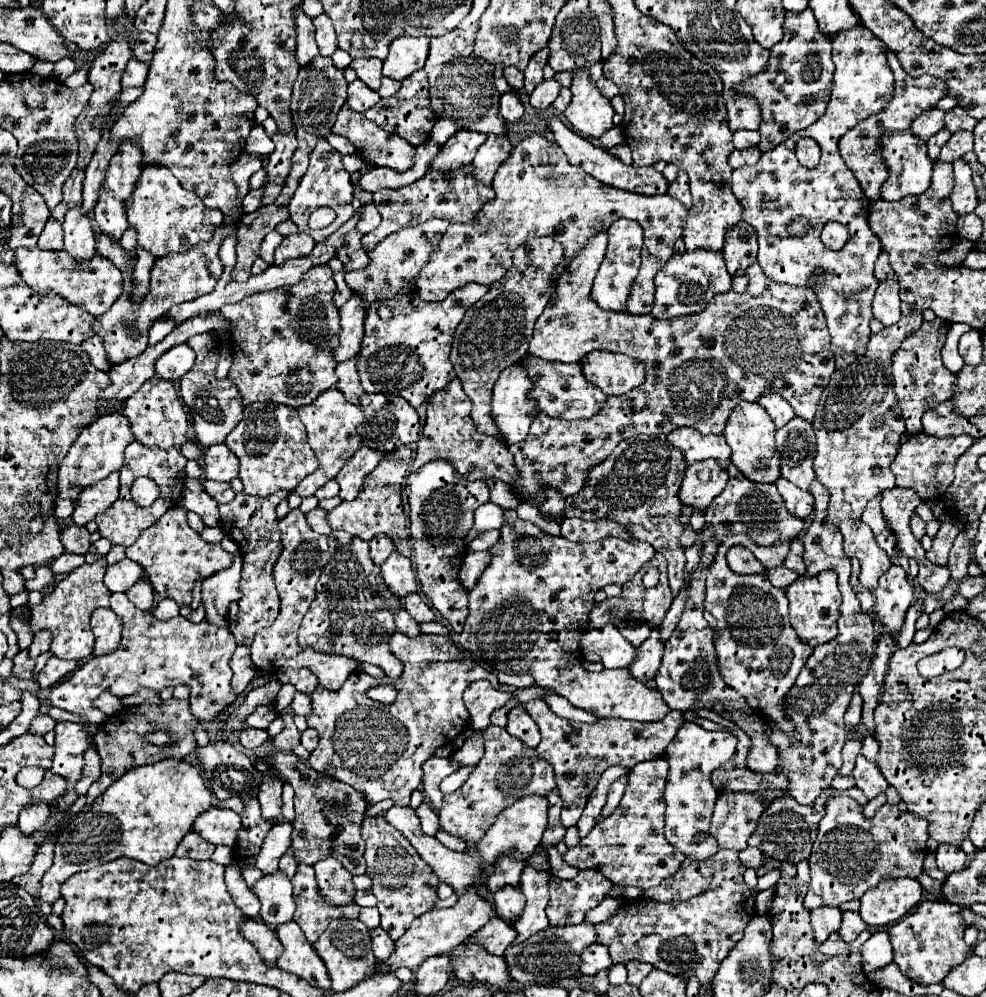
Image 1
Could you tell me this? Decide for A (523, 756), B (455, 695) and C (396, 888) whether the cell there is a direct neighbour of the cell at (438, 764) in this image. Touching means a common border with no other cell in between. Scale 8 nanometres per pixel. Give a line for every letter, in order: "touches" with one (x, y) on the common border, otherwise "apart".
A: touches (441, 803)
B: touches (423, 764)
C: apart

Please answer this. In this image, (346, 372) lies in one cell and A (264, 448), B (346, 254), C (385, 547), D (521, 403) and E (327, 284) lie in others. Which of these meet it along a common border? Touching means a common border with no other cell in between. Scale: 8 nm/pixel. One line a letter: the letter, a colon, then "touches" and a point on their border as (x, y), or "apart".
A: apart
B: apart
C: apart
D: apart
E: touches (336, 375)

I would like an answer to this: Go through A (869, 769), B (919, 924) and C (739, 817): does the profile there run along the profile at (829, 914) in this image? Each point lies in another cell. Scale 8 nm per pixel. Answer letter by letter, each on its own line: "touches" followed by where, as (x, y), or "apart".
A: apart
B: apart
C: apart

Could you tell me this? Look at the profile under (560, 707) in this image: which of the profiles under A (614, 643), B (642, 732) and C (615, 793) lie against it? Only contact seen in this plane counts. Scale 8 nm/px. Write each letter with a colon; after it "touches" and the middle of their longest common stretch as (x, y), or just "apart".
A: apart
B: touches (565, 717)
C: apart

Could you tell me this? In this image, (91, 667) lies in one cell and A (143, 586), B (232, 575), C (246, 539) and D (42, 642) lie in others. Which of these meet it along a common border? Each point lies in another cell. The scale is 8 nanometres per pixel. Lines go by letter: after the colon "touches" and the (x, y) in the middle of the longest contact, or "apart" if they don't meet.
A: touches (135, 605)
B: touches (214, 624)
C: touches (229, 661)
D: apart

